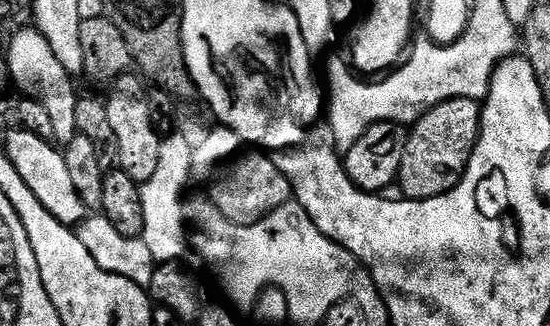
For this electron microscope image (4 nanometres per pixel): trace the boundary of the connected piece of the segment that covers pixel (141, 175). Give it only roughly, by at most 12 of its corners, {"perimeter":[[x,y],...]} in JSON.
{"perimeter":[[137,73],[105,99],[117,169],[147,182],[162,147]]}

